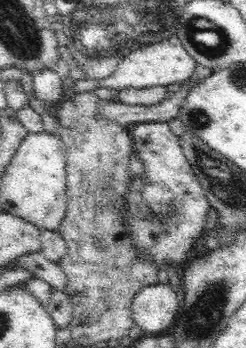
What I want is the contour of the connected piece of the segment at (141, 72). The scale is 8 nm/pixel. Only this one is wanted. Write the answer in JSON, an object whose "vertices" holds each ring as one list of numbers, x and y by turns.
{"vertices":[[169,36,158,42,141,44,120,61,116,72,106,81,76,80,72,82,71,87,66,88,66,92,69,95,92,93,95,88,101,86,113,88,114,93,126,87,148,88,162,86,166,88,168,85,181,84,183,81,190,79,197,67,196,60,192,58,192,55,188,54,184,45,180,43,178,36]]}

